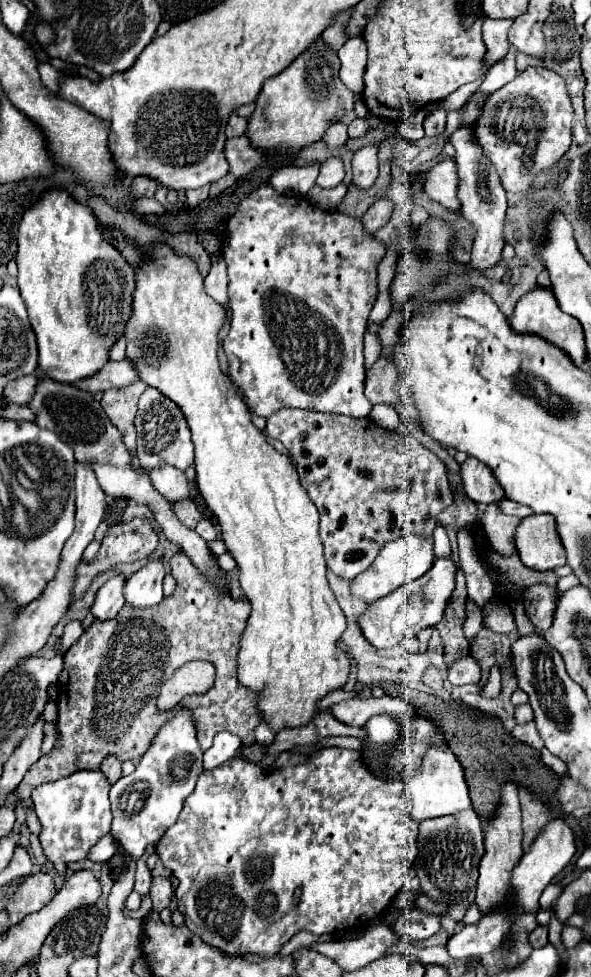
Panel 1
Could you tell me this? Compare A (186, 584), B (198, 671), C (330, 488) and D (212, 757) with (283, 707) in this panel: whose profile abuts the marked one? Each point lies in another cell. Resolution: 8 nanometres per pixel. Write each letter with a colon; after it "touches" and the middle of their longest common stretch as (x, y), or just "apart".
A: touches (238, 664)
B: apart
C: touches (314, 505)
D: apart

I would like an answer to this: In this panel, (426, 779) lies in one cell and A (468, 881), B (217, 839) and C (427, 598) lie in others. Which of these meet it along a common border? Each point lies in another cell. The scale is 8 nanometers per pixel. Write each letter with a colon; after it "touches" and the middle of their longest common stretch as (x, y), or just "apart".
A: touches (445, 815)
B: touches (409, 801)
C: apart

